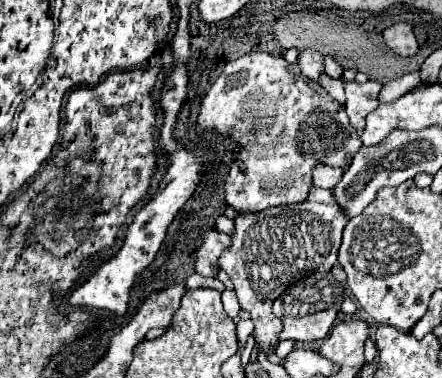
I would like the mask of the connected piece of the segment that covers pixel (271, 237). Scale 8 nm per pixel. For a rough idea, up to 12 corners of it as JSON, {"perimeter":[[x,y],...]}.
{"perimeter":[[322,163],[304,205],[236,217],[220,267],[252,315],[258,353],[278,347],[272,303],[328,273],[348,217],[324,189]]}

